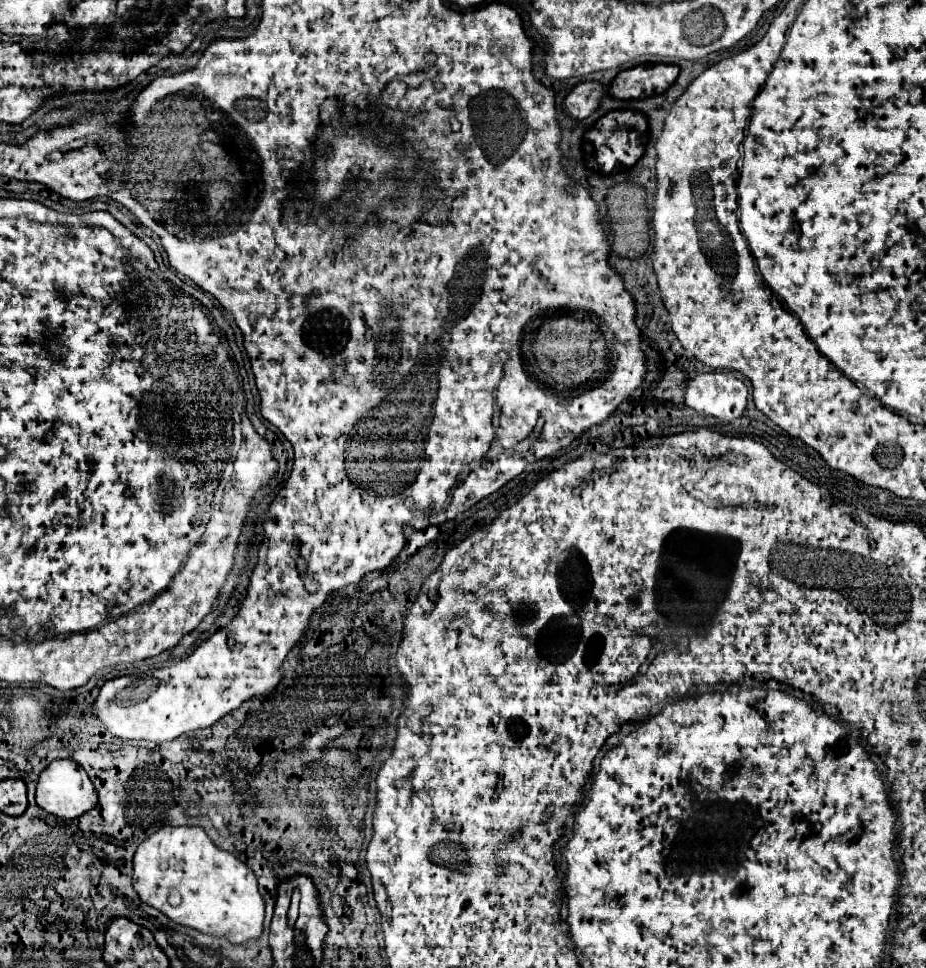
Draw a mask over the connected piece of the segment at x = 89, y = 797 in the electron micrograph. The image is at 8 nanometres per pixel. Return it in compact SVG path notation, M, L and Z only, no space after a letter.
M55 760L41 772L37 782L37 806L43 808L45 812L59 818L75 820L77 816L83 816L85 812L95 808L95 804L97 792L93 788L93 782L87 776L87 772L73 760Z

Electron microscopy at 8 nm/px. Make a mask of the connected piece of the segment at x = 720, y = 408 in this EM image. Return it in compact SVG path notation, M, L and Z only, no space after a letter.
M709 372L687 380L685 404L697 412L731 422L743 414L747 394L747 386L735 374Z

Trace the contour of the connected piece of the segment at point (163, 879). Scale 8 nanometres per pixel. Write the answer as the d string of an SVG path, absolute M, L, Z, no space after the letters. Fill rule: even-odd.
M165 826L165 828L161 828L159 832L149 836L149 840L145 840L137 848L135 858L133 858L133 870L135 870L133 886L135 886L135 892L139 894L139 898L181 926L189 926L189 928L195 928L199 932L205 932L205 934L211 934L217 938L225 938L231 944L249 942L253 938L259 938L263 932L265 902L257 888L257 878L255 878L253 870L247 868L231 852L219 850L209 840L209 836L205 834L203 828L197 828L197 826ZM173 888L181 896L179 904L169 902L169 892Z

